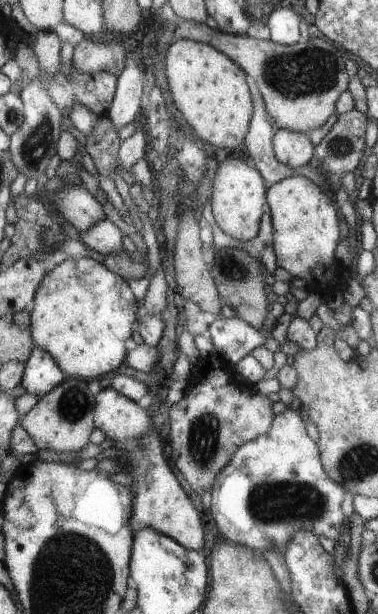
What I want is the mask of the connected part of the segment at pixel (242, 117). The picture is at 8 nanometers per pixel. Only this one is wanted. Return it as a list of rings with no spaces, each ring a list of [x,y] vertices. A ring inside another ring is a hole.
[[[180,39],[170,44],[164,57],[174,106],[195,134],[216,148],[239,148],[247,138],[253,112],[247,73],[226,53],[194,40]]]

